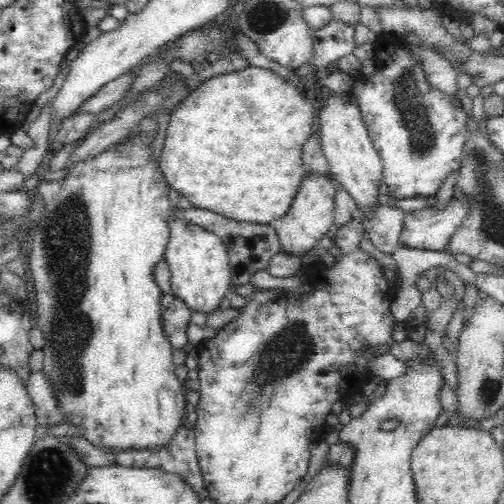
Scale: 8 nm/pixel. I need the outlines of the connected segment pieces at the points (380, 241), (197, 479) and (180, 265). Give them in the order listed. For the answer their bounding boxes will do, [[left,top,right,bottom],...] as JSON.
[[362,205,406,255],[115,422,204,490],[164,215,233,312]]

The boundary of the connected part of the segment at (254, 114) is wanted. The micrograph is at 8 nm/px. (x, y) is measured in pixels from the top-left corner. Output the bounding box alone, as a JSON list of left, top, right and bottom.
[160,65,317,224]

